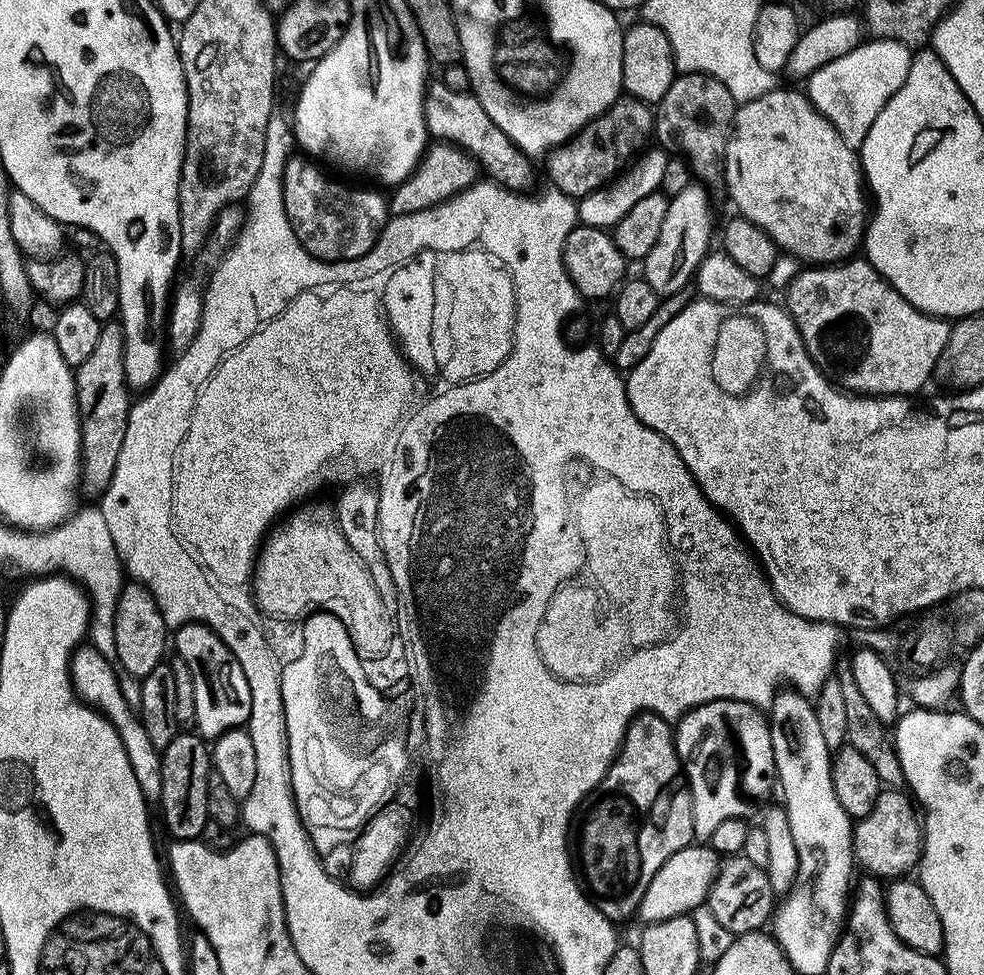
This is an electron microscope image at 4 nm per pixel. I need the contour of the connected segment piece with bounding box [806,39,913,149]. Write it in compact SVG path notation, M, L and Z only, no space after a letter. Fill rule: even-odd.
M873 40L858 45L850 54L837 58L835 62L826 62L814 75L806 81L806 95L812 101L812 105L820 111L825 118L842 134L842 138L854 149L859 149L860 144L870 134L870 126L874 126L874 118L882 114L882 106L898 94L902 82L906 82L906 74L910 70L910 62L913 53L905 44L899 44L893 40Z

